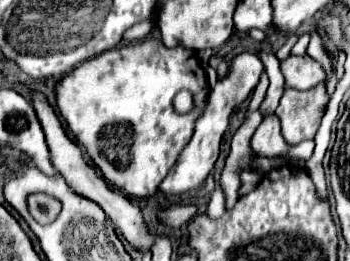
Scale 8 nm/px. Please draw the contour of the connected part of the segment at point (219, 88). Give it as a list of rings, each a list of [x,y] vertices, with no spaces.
[[[243,51],[237,57],[233,57],[229,73],[221,81],[217,81],[217,85],[209,91],[209,101],[207,101],[205,113],[195,121],[195,133],[193,133],[191,141],[181,151],[181,157],[177,159],[177,165],[173,165],[173,169],[165,177],[165,181],[159,185],[159,189],[163,193],[181,195],[181,193],[187,193],[187,191],[197,191],[203,185],[203,181],[207,179],[207,175],[211,173],[211,169],[213,169],[213,165],[219,157],[221,137],[229,127],[229,117],[231,117],[233,109],[239,103],[243,103],[249,97],[249,93],[255,89],[255,85],[259,83],[261,71],[263,71],[263,63],[259,61],[259,57],[255,53]]]

